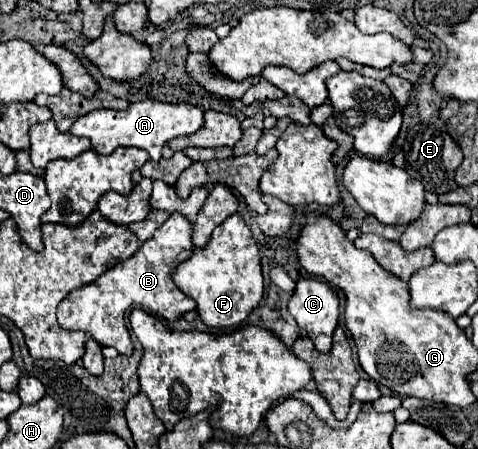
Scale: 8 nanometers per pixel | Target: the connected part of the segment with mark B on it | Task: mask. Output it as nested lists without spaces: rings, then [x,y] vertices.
[[[173,212],[129,260],[119,262],[95,282],[73,290],[65,300],[61,300],[57,306],[59,326],[65,330],[83,330],[101,346],[113,346],[119,354],[131,354],[133,344],[125,326],[125,312],[129,308],[145,308],[167,320],[177,320],[185,312],[195,310],[195,300],[185,296],[173,282],[175,266],[187,260],[193,252],[191,234],[193,224],[183,214]]]

